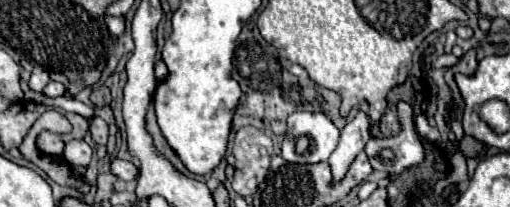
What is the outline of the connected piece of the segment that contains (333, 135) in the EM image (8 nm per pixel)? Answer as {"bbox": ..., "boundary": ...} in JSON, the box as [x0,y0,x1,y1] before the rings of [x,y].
{"bbox":[281,112,339,164],"boundary":[[[293,112],[287,118],[281,156],[295,164],[325,162],[337,142],[339,128],[325,112]]]}

